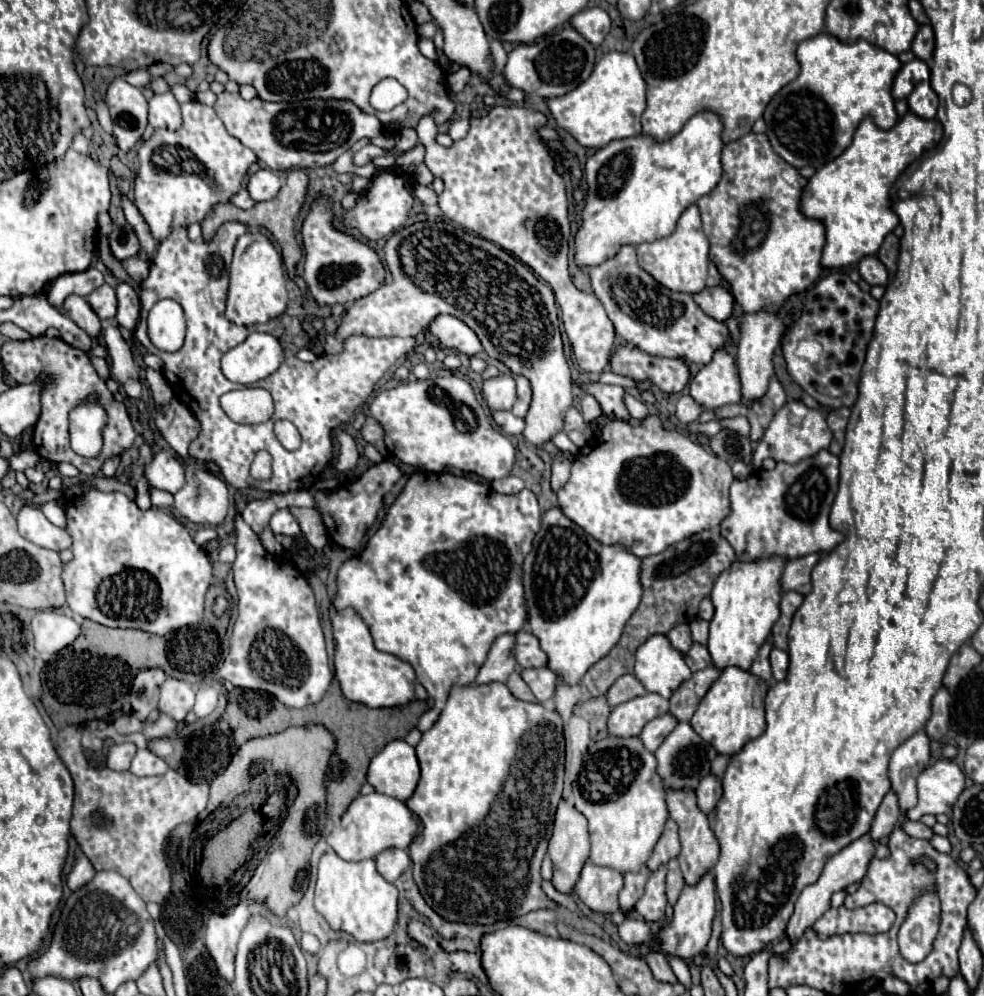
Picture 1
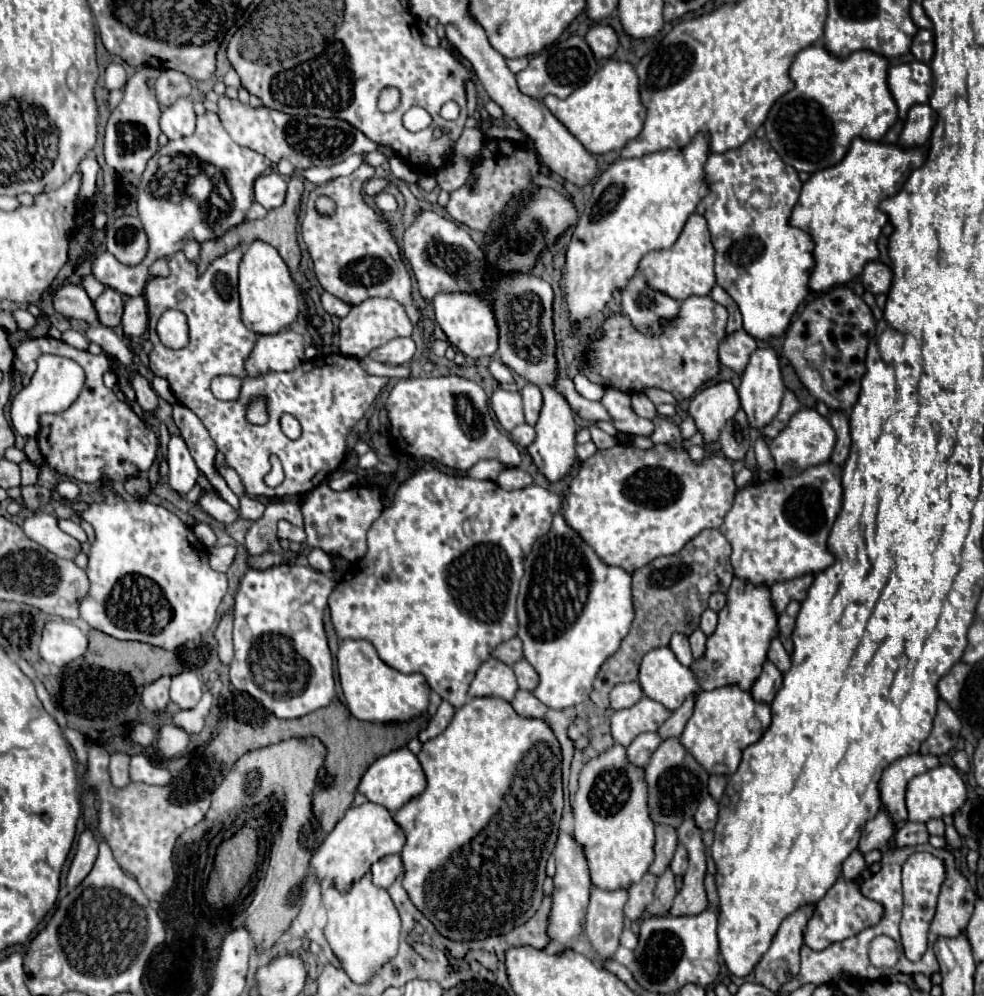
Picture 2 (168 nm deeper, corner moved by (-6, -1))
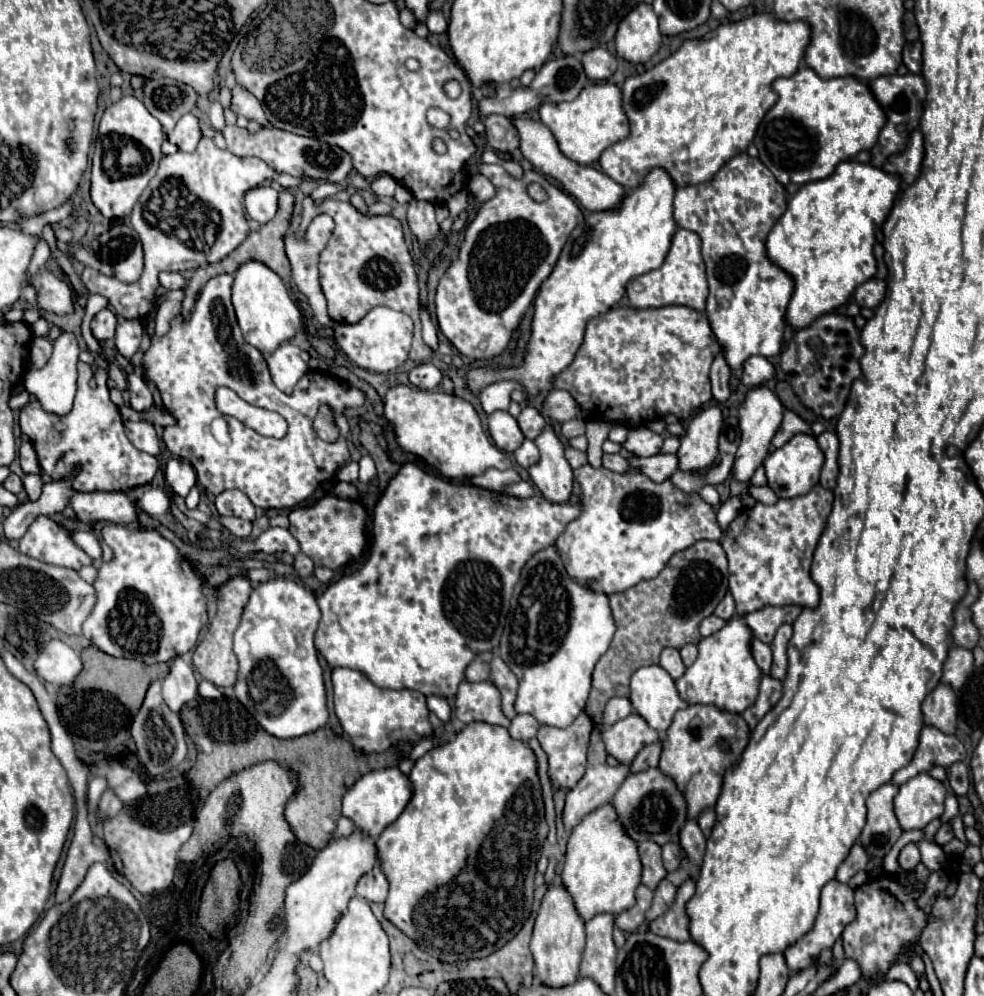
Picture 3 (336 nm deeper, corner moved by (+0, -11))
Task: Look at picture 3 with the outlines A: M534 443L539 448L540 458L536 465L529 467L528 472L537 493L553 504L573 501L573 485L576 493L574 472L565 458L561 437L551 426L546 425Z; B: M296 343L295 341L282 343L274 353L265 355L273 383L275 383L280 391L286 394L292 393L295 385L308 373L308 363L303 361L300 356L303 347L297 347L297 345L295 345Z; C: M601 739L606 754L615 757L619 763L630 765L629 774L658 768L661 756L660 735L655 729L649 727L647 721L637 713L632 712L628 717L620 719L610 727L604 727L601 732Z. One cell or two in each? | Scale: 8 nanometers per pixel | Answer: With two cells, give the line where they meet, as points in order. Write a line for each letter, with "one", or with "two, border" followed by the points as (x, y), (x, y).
A: one
B: one
C: two, border (659, 742), (655, 741), (647, 744), (632, 759), (630, 764)

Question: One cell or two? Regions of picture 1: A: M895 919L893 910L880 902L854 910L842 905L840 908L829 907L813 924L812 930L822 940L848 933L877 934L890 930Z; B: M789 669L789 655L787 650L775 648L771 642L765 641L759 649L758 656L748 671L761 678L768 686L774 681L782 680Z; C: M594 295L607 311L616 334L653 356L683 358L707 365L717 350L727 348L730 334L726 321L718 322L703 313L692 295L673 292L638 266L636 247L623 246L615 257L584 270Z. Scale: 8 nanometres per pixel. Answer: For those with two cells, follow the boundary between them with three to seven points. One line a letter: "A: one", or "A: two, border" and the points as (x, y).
A: one
B: two, border (773, 646), (769, 653), (769, 664), (774, 680)
C: one

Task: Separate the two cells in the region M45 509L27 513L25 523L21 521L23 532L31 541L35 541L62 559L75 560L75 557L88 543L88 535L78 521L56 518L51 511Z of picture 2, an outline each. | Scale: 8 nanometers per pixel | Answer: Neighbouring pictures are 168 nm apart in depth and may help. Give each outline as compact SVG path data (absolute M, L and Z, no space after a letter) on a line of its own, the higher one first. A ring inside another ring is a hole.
M40 509L27 513L29 517L25 519L25 523L21 521L23 532L31 541L35 541L55 556L75 560L75 557L84 551L84 545L59 529L58 518L51 511L43 513L44 511L45 509Z
M58 518L57 523L61 531L64 531L65 533L71 535L74 539L77 539L77 541L80 541L80 544L84 546L87 545L88 535L86 534L86 531L79 526L78 521Z

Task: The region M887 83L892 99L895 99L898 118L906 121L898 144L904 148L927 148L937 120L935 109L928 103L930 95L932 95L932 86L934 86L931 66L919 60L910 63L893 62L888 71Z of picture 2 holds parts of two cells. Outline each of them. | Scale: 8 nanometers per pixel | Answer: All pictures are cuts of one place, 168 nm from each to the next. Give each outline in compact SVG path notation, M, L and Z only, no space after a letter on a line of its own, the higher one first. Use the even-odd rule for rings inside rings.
M919 60L895 63L888 71L888 90L895 99L898 118L906 120L910 107L929 102L934 79L931 66Z
M928 102L917 103L914 107L910 107L898 144L904 148L927 148L936 120L935 109Z

